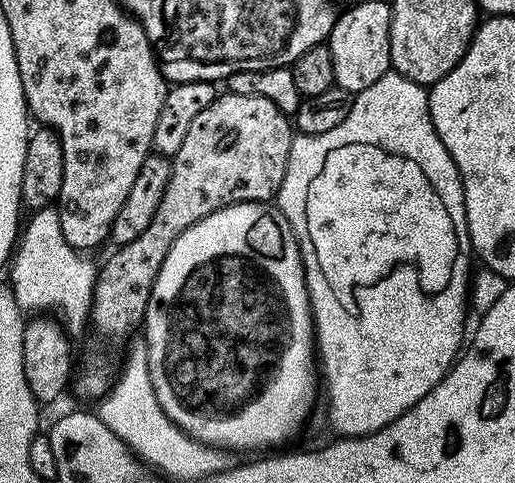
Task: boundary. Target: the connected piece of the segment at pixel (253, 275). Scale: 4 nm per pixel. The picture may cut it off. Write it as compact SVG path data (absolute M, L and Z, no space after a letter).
M273 203L230 204L219 212L208 214L208 218L196 222L196 226L184 230L184 234L180 234L180 238L172 242L172 250L168 250L168 258L164 258L164 266L160 266L160 274L152 286L152 294L146 307L145 328L146 366L150 369L150 381L156 398L164 414L168 414L173 424L187 432L193 440L223 450L270 448L273 444L284 443L289 436L294 436L301 430L302 423L314 404L314 384L316 388L314 316L310 312L310 295L298 239L294 237L292 226L284 213Z

